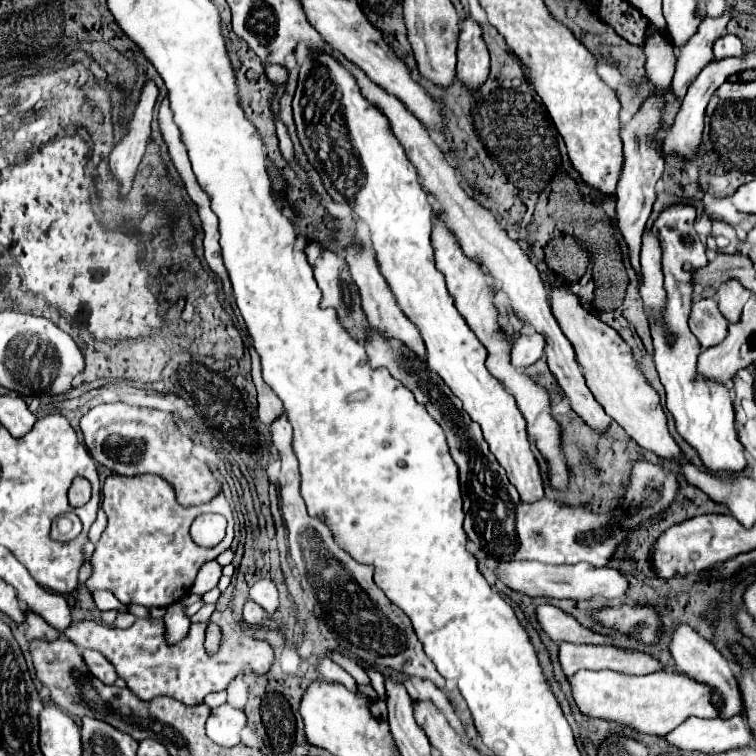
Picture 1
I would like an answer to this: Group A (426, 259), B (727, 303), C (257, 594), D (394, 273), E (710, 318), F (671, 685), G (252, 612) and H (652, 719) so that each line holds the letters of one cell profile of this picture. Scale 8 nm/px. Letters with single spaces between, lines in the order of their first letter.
A D
B
C
E
F H
G

